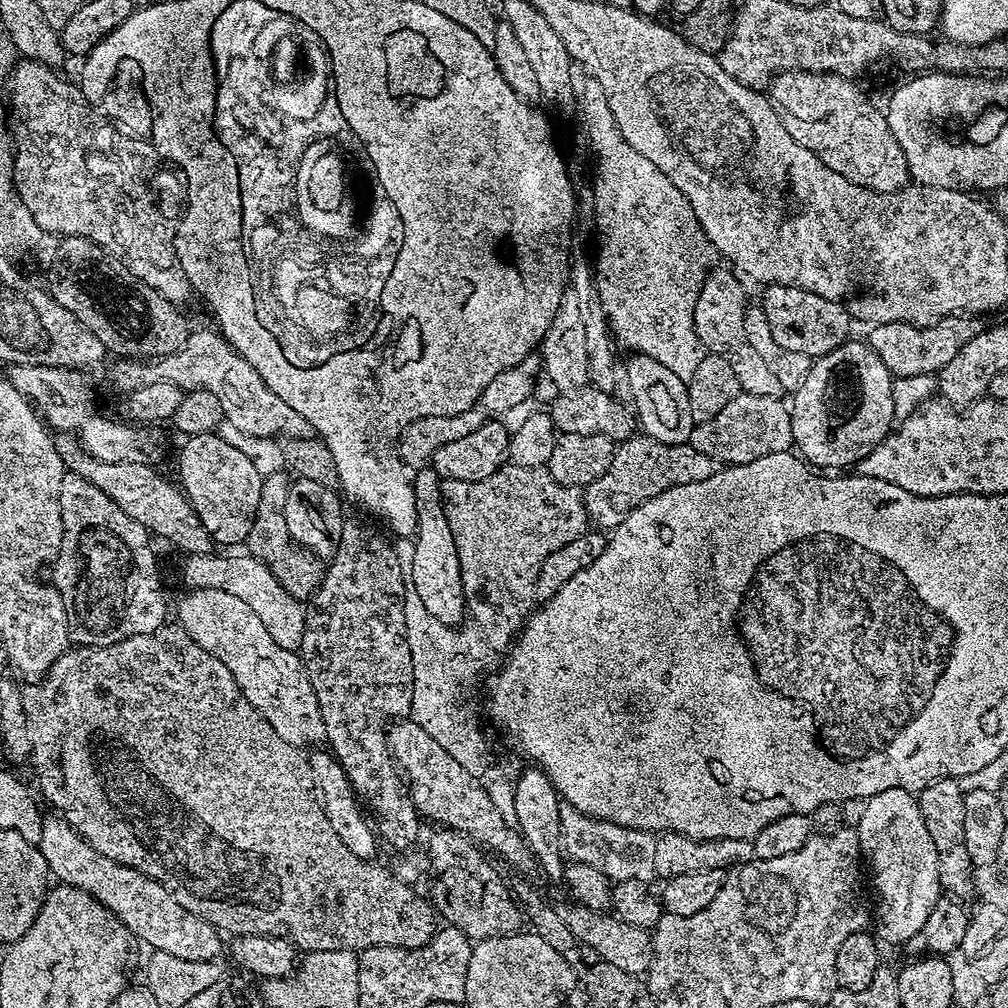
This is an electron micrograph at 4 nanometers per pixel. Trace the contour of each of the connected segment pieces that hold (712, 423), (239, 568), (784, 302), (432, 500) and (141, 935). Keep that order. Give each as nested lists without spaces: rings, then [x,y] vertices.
[[[741,391],[733,400],[726,402],[726,407],[718,410],[718,414],[714,414],[714,418],[693,423],[692,433],[689,434],[687,443],[692,444],[694,450],[708,455],[720,466],[758,462],[758,458],[766,458],[766,454],[787,452],[793,447],[792,414],[789,405],[779,396],[750,394]]]
[[[247,552],[236,556],[189,555],[184,561],[182,578],[189,589],[218,589],[234,595],[257,614],[262,624],[269,631],[274,642],[281,648],[297,653],[305,637],[305,605],[295,599],[281,586],[272,569],[263,562],[253,558]]]
[[[769,284],[763,289],[762,307],[774,341],[784,350],[806,354],[811,358],[825,356],[842,346],[853,335],[854,317],[841,301],[814,294],[794,284]]]
[[[430,466],[413,475],[415,490],[416,530],[410,564],[410,588],[422,600],[422,605],[434,617],[448,625],[459,625],[466,616],[462,570],[459,568],[457,544],[446,519],[444,499],[441,497],[441,479]]]
[[[51,814],[47,815],[44,818],[44,826],[42,830],[42,836],[40,843],[38,845],[40,849],[40,853],[43,854],[44,861],[47,863],[49,873],[59,882],[64,883],[66,885],[70,885],[72,888],[80,889],[84,893],[89,893],[95,900],[101,901],[105,906],[115,916],[123,922],[124,925],[132,932],[132,935],[135,939],[140,939],[150,945],[151,949],[155,951],[160,951],[168,954],[174,955],[176,958],[183,958],[187,961],[217,961],[220,957],[218,957],[221,952],[224,952],[224,944],[222,948],[222,940],[223,937],[221,933],[213,927],[212,924],[206,923],[204,919],[198,918],[197,915],[191,914],[175,897],[175,893],[166,890],[161,883],[158,883],[157,880],[150,878],[149,876],[145,875],[143,872],[136,871],[132,867],[126,867],[124,864],[116,863],[113,859],[110,859],[106,856],[101,855],[100,852],[96,851],[94,847],[90,846],[88,843],[85,842],[84,839],[81,838],[80,835],[73,829],[72,824],[66,822],[63,815],[60,814]]]

